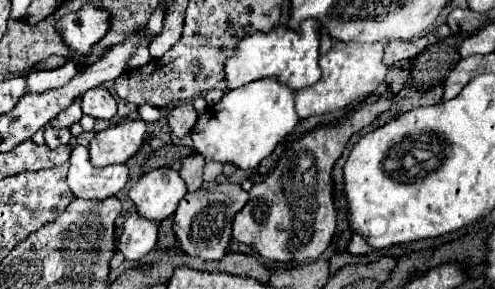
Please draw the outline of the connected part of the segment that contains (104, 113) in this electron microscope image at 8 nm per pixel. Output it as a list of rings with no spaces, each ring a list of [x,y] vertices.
[[[96,87],[82,95],[82,111],[94,119],[110,121],[116,115],[116,101],[108,89]]]

